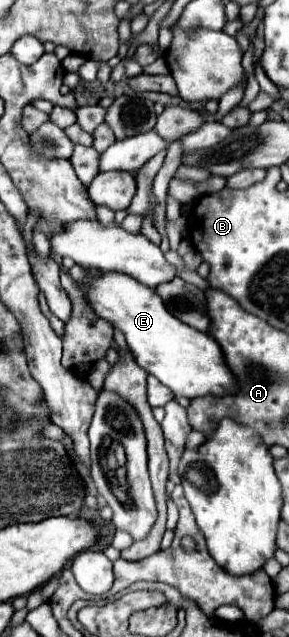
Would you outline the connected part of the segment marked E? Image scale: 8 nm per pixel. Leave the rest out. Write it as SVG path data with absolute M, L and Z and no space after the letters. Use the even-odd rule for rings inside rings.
M72 266L70 276L84 292L92 312L126 336L136 364L168 386L174 396L226 396L236 390L234 376L224 362L218 342L210 334L194 330L172 316L154 288L124 276L124 272L100 272L100 276L92 276L82 266Z

